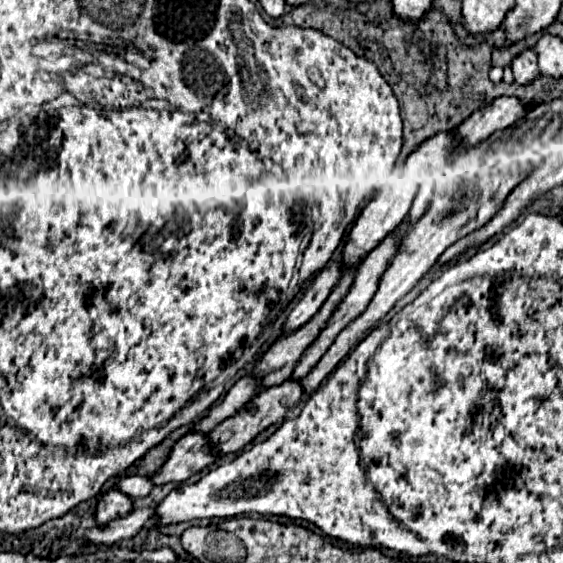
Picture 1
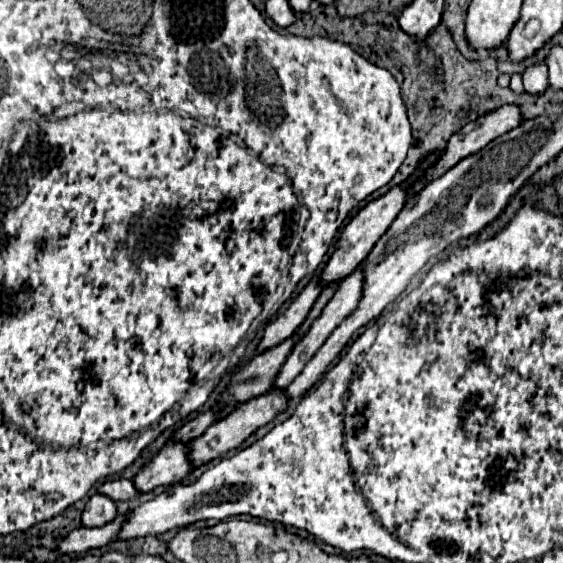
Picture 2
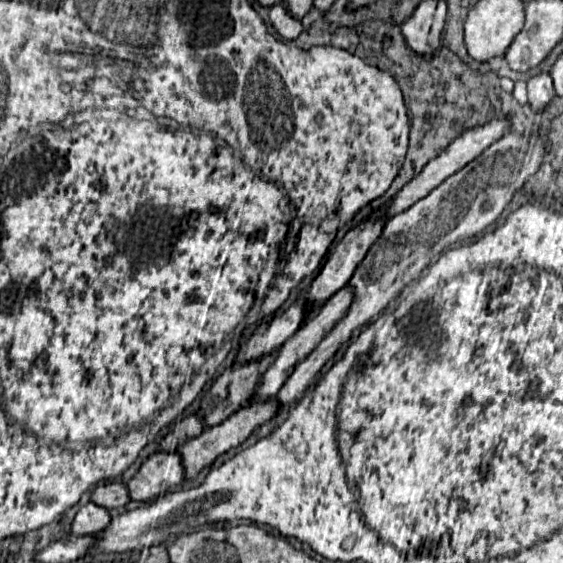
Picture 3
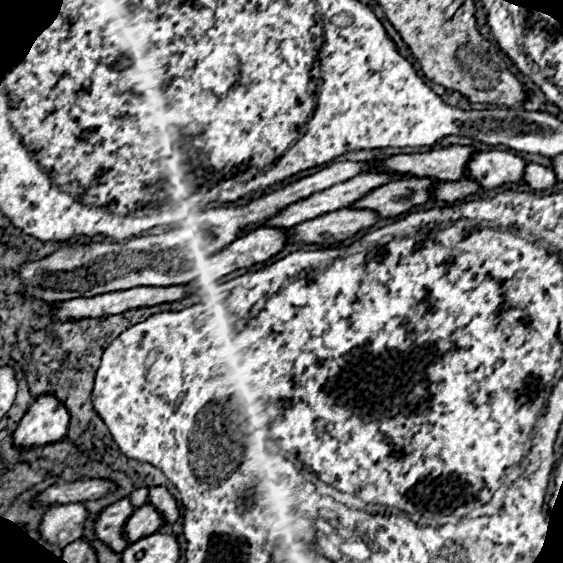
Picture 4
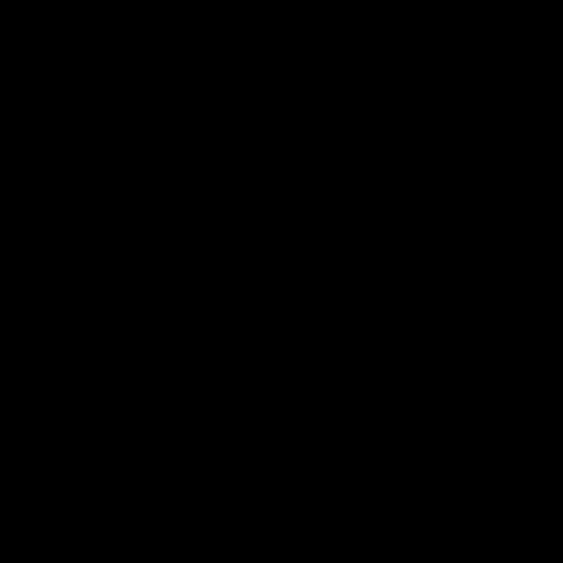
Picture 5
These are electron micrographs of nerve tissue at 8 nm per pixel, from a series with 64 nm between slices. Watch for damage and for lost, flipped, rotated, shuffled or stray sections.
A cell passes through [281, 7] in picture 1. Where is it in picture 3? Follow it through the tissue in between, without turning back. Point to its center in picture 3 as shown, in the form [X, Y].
[287, 26]

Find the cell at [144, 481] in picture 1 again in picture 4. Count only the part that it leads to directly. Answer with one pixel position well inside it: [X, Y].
[538, 177]

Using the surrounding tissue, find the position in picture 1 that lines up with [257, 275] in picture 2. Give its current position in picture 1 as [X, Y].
[264, 274]

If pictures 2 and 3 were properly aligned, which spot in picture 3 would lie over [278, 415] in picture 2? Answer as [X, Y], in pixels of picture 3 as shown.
[277, 414]

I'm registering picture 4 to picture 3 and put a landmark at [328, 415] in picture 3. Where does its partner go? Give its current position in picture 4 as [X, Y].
[301, 139]

